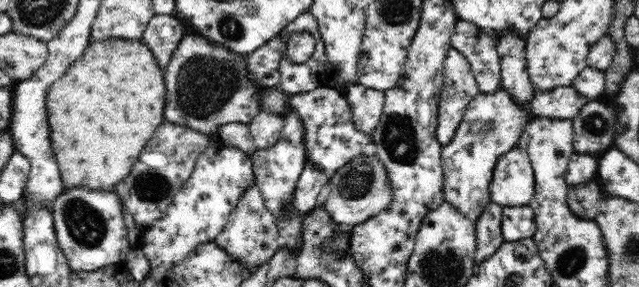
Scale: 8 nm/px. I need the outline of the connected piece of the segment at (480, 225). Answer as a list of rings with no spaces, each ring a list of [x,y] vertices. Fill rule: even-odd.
[[[494,203],[484,207],[484,213],[474,223],[476,241],[478,244],[475,253],[475,266],[482,266],[486,257],[492,257],[498,247],[504,243],[502,234],[502,206]]]

